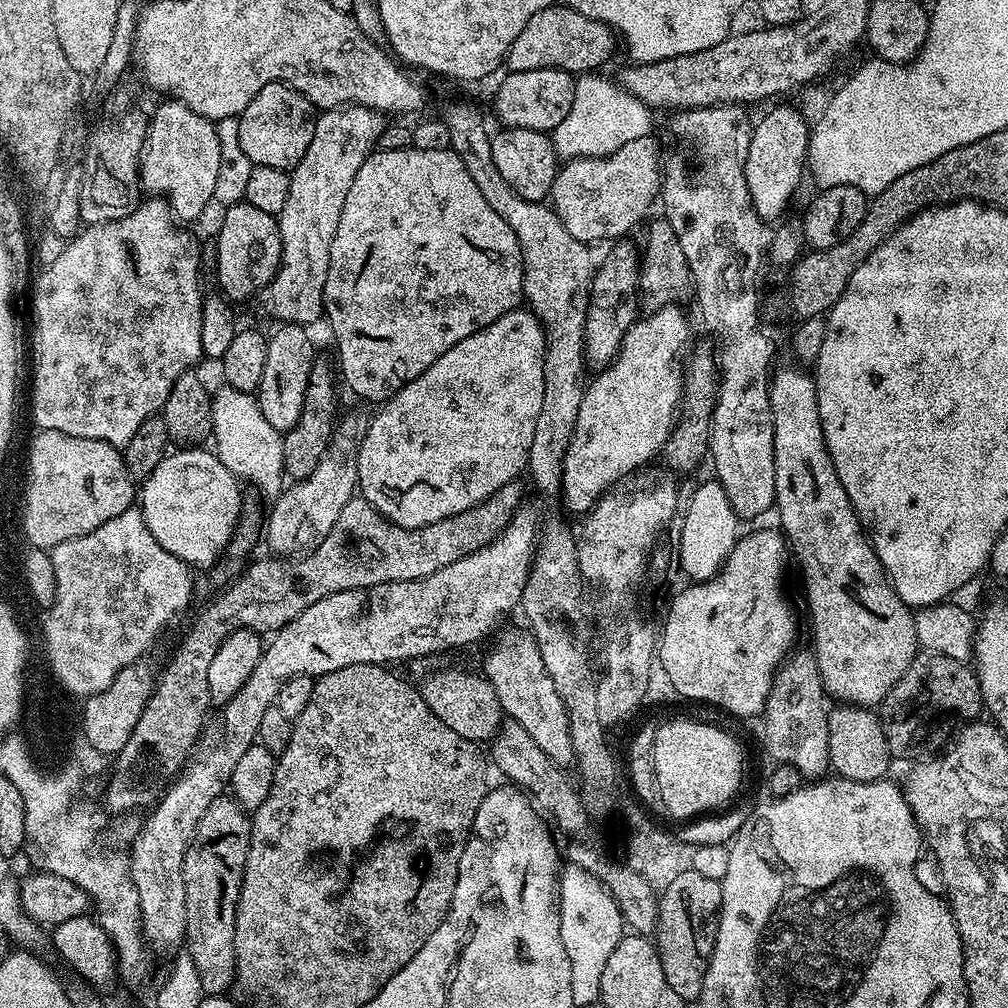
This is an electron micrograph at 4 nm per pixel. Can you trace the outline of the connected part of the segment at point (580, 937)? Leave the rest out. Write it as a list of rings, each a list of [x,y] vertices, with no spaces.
[[[568,864],[558,876],[558,903],[560,905],[560,937],[562,946],[566,946],[566,958],[570,958],[570,974],[572,975],[572,1003],[596,1004],[600,998],[600,983],[602,982],[602,970],[606,970],[606,961],[610,954],[614,954],[614,946],[626,934],[626,925],[620,907],[616,905],[616,899],[608,893],[607,888],[594,878],[586,870],[578,866]]]

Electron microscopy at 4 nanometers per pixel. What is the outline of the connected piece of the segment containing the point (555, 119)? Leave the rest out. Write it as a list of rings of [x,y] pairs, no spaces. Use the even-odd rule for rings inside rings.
[[[539,68],[508,72],[505,77],[496,88],[496,116],[503,127],[525,128],[551,134],[556,131],[558,122],[562,122],[562,118],[570,114],[576,85],[573,73],[564,72],[560,68]]]

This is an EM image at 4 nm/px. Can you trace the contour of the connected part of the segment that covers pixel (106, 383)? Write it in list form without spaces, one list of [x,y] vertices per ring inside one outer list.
[[[148,198],[143,202],[137,203],[130,214],[126,214],[126,218],[115,220],[114,222],[106,222],[105,224],[93,224],[85,227],[76,233],[71,240],[65,243],[62,254],[58,254],[58,258],[54,258],[54,262],[44,264],[41,267],[40,277],[35,277],[34,283],[30,288],[30,316],[32,312],[32,420],[40,430],[58,430],[62,434],[74,434],[74,438],[94,438],[98,442],[106,442],[113,444],[115,448],[123,450],[126,442],[130,442],[130,438],[134,438],[134,434],[138,431],[138,426],[142,426],[142,422],[146,422],[146,418],[157,415],[163,409],[166,398],[170,394],[170,390],[174,386],[174,382],[178,382],[178,378],[182,378],[182,374],[189,370],[195,369],[196,363],[202,360],[204,351],[202,350],[202,306],[204,305],[205,293],[200,292],[200,252],[196,249],[196,244],[192,241],[192,236],[188,232],[176,232],[178,227],[177,221],[174,219],[172,209],[168,206],[168,201],[163,198]]]

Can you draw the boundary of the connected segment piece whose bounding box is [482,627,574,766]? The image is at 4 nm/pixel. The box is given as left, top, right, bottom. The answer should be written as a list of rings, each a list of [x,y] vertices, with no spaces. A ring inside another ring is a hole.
[[[521,628],[501,631],[495,637],[496,649],[485,658],[483,675],[496,688],[505,717],[511,723],[522,726],[522,730],[526,730],[526,734],[538,742],[538,746],[555,764],[571,765],[574,753],[568,725],[568,708],[554,686],[554,678],[546,670],[546,662],[542,662],[536,639],[532,637],[531,631]]]

